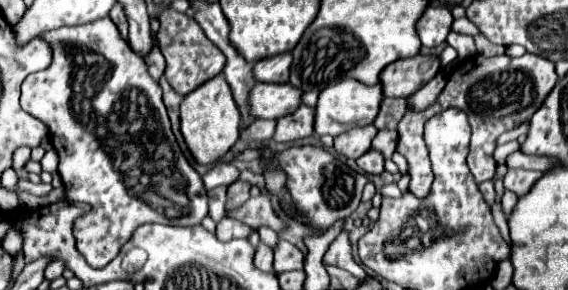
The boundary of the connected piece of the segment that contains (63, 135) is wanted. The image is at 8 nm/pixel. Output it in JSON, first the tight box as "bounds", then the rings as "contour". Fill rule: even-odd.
{"bounds":[20,17,208,267],"contour":[[[102,17],[94,23],[86,23],[86,25],[78,25],[78,27],[60,27],[60,29],[52,29],[46,31],[42,35],[38,35],[42,41],[46,41],[52,49],[52,61],[44,71],[36,71],[32,75],[28,75],[22,83],[22,97],[20,97],[20,105],[24,111],[28,111],[30,115],[38,117],[40,121],[44,121],[50,129],[50,143],[56,149],[58,157],[60,157],[60,177],[64,181],[66,187],[66,199],[70,201],[82,201],[92,205],[92,211],[82,215],[76,223],[74,223],[74,235],[76,235],[76,247],[78,251],[86,257],[88,265],[92,267],[106,267],[118,253],[120,247],[132,237],[132,233],[144,225],[144,223],[162,223],[162,225],[198,225],[206,215],[208,215],[208,195],[202,183],[202,177],[198,175],[198,171],[188,163],[188,159],[184,157],[184,153],[180,151],[180,145],[170,129],[170,119],[166,113],[166,107],[162,103],[162,89],[160,85],[148,75],[146,71],[146,63],[144,59],[134,53],[128,43],[120,37],[118,27],[110,21],[110,17]]]}

